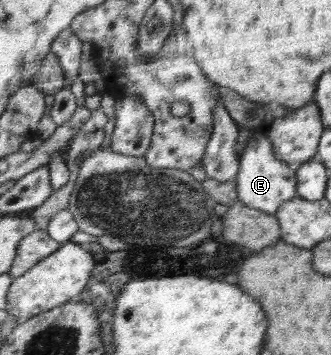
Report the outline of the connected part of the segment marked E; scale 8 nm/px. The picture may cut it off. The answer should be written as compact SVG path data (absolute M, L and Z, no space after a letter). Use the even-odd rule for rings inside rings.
M259 134L244 151L239 162L240 169L236 177L237 199L245 202L246 205L275 215L282 208L282 205L298 197L295 167L276 157L276 152L269 138Z

